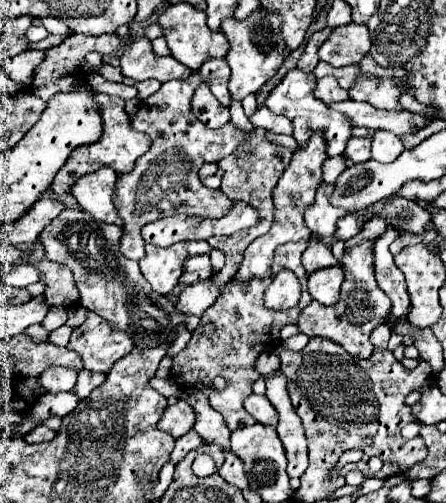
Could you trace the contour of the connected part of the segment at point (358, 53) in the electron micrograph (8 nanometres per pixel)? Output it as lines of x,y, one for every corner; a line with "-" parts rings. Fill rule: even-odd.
349,23
331,31
331,37
319,47
319,59
331,63
333,67
353,65
359,63
369,49
371,39
367,25

